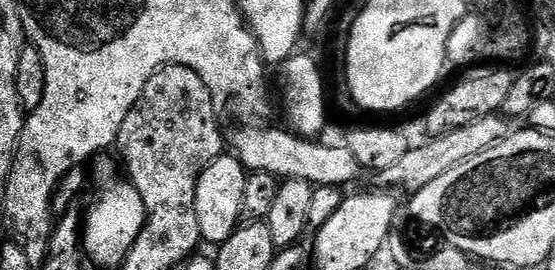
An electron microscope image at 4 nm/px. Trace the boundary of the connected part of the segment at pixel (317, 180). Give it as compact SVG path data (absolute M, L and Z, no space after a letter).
M244 125L241 131L230 135L230 147L245 171L251 173L261 171L275 175L277 179L301 179L311 183L313 188L336 187L346 188L347 183L355 181L362 175L358 161L354 161L354 153L350 153L347 145L331 147L328 143L313 141L311 138L301 138L288 129L279 131L268 125Z

